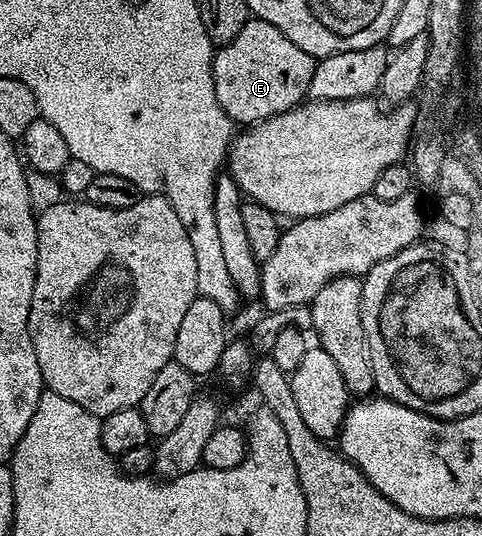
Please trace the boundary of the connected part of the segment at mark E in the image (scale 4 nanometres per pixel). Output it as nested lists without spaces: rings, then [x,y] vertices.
[[[250,17],[247,25],[239,29],[235,41],[216,48],[213,57],[215,97],[219,97],[223,113],[227,113],[234,124],[252,125],[290,111],[302,102],[309,94],[316,68],[313,56],[303,53],[295,41],[287,41],[275,25]]]

